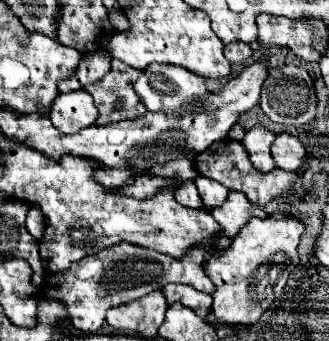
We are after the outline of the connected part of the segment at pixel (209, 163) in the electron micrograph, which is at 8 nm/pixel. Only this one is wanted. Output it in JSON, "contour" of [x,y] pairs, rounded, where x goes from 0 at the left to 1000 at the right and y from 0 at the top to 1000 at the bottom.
{"contour":[[[663,411],[663,416],[650,416],[638,434],[626,434],[626,446],[608,446],[590,463],[590,493],[626,522],[644,522],[669,540],[687,540],[687,551],[742,563],[754,575],[754,587],[778,604],[809,604],[815,592],[869,575],[875,563],[888,563],[888,540],[906,528],[900,504],[869,504],[869,499],[851,499],[851,493],[833,493],[827,504],[809,504],[809,510],[784,504],[760,481],[748,434],[717,411]]]}

